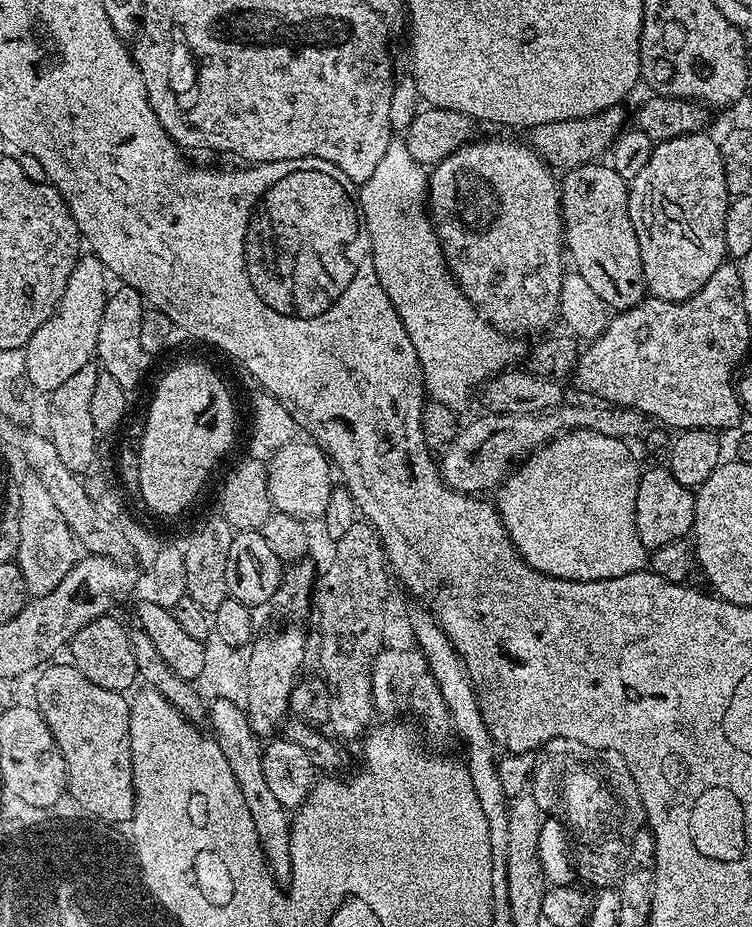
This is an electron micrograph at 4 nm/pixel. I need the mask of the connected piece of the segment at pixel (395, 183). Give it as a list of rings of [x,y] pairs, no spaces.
[[[393,138],[390,146],[386,146],[386,154],[382,154],[378,161],[373,176],[359,185],[358,207],[366,230],[372,235],[372,257],[378,282],[390,298],[390,306],[398,310],[398,318],[402,318],[402,326],[406,326],[410,342],[414,342],[414,354],[418,354],[418,362],[424,375],[425,393],[431,399],[442,402],[442,406],[463,410],[476,387],[477,391],[485,382],[499,377],[515,365],[512,363],[515,362],[520,348],[513,337],[498,331],[474,307],[470,298],[466,298],[460,283],[444,261],[444,251],[436,237],[436,230],[432,227],[427,206],[428,178],[425,165],[419,164],[414,154],[410,154],[403,139]]]

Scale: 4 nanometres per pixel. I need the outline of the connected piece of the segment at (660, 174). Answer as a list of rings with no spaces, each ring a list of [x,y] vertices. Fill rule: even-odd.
[[[707,131],[686,134],[659,141],[650,154],[650,162],[630,181],[628,205],[630,222],[638,234],[638,250],[642,250],[644,287],[664,301],[684,301],[692,297],[710,274],[726,260],[726,214],[730,197],[726,190],[726,174],[722,174],[722,154],[719,143],[708,137]]]

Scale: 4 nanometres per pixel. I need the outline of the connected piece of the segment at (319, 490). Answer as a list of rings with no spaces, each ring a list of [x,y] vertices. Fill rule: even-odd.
[[[300,443],[287,444],[272,453],[266,464],[268,489],[275,511],[290,514],[305,522],[311,522],[311,520],[318,519],[327,510],[328,503],[332,500],[334,468],[328,455],[316,444]]]

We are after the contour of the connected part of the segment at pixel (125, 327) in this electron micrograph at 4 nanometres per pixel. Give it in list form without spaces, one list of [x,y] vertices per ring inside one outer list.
[[[120,284],[109,291],[108,301],[102,310],[102,326],[98,326],[95,359],[102,371],[110,374],[110,378],[114,378],[114,382],[126,390],[139,386],[150,364],[150,357],[146,350],[142,350],[141,327],[145,307],[146,301],[138,290],[129,284]]]

